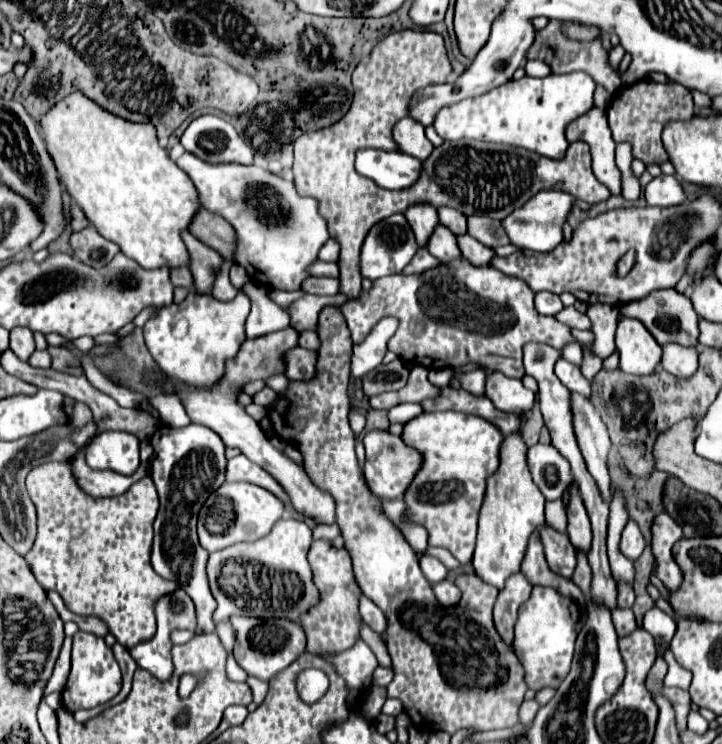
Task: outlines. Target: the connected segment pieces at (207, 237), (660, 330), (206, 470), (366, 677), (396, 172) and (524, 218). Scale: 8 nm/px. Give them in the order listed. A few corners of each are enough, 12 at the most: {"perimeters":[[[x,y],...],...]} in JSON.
{"perimeters":[[[199,208],[189,232],[233,262],[235,234],[221,216]],[[675,288],[619,308],[659,344],[697,346],[699,316]],[[161,424],[153,570],[179,584],[213,632],[215,598],[197,514],[225,482],[225,444],[205,426]],[[353,648],[327,656],[349,690],[371,686],[379,666],[371,648]],[[363,148],[355,170],[377,186],[399,190],[417,182],[421,160]],[[543,190],[503,222],[519,250],[561,244],[573,196]]]}

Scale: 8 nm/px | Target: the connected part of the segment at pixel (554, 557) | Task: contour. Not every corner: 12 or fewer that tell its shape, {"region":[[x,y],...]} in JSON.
{"region":[[543,526],[539,540],[551,572],[569,578],[575,546],[567,534]]}

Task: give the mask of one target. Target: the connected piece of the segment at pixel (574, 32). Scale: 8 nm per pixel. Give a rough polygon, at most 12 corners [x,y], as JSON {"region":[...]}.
{"region":[[565,24],[565,34],[575,40],[599,36],[599,28],[585,24]]}

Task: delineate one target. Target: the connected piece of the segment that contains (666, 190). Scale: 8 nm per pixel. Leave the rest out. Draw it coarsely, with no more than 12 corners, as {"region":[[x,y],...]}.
{"region":[[675,176],[653,178],[645,188],[649,206],[675,206],[685,192]]}

